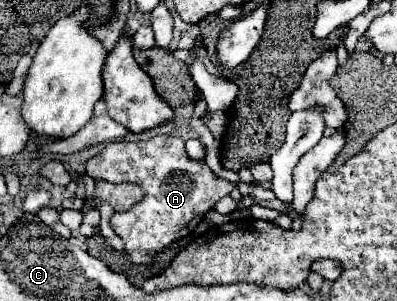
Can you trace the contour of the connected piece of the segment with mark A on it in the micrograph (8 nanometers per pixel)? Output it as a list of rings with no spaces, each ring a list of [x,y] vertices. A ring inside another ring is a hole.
[[[157,135],[147,141],[109,143],[101,153],[87,161],[85,173],[89,177],[109,183],[137,183],[143,189],[143,199],[125,213],[113,213],[111,227],[123,239],[125,255],[137,263],[147,265],[151,259],[167,249],[175,239],[191,235],[205,213],[215,203],[229,195],[229,181],[219,179],[203,161],[193,161],[185,153],[183,139]]]

